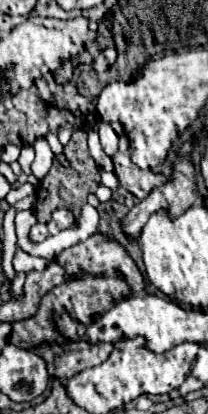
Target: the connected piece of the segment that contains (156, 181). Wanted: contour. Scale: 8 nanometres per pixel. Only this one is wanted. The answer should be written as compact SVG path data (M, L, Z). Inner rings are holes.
M120 137L120 149L112 157L112 161L114 161L114 173L118 177L118 183L138 199L148 197L148 193L152 189L156 189L168 181L166 175L142 170L136 163L132 163L128 137Z

